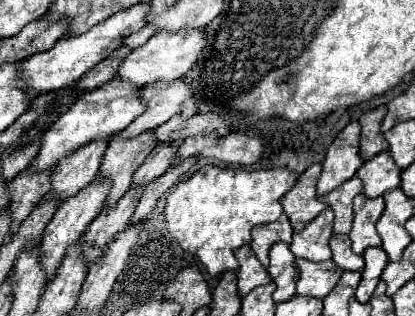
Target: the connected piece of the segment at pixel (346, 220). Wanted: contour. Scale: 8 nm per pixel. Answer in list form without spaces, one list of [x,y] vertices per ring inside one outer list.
[[[352,177],[340,187],[336,187],[332,193],[322,197],[334,211],[334,233],[350,233],[352,219],[354,219],[352,199],[358,193],[362,193],[362,189],[364,189],[364,183],[358,177]]]

